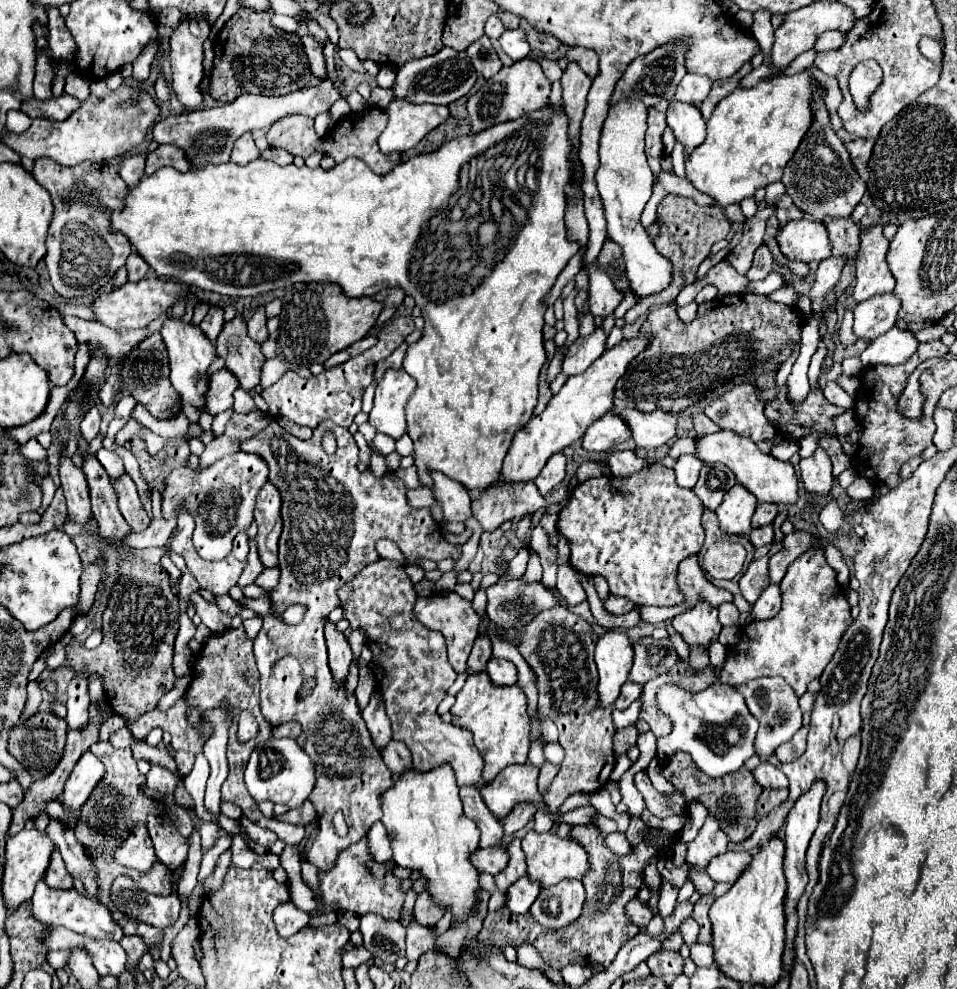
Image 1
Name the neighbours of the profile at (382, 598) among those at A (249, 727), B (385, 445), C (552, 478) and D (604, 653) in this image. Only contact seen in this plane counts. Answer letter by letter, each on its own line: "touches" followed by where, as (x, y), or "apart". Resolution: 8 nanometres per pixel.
A: apart
B: apart
C: apart
D: apart

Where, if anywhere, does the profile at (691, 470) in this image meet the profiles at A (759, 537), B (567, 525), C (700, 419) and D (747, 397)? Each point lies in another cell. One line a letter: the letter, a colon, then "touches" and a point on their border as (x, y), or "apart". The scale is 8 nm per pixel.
A: apart
B: touches (677, 482)
C: apart
D: apart

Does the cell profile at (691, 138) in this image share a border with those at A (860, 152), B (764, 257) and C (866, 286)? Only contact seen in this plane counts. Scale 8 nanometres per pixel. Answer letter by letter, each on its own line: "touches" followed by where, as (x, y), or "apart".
A: apart
B: apart
C: apart

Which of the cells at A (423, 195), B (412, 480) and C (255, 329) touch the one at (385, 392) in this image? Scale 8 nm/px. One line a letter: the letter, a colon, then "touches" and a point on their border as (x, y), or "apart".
A: touches (410, 397)
B: apart
C: apart

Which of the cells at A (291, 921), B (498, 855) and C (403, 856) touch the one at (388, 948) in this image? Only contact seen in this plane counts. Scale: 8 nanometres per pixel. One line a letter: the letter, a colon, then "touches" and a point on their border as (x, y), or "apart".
A: apart
B: apart
C: apart

